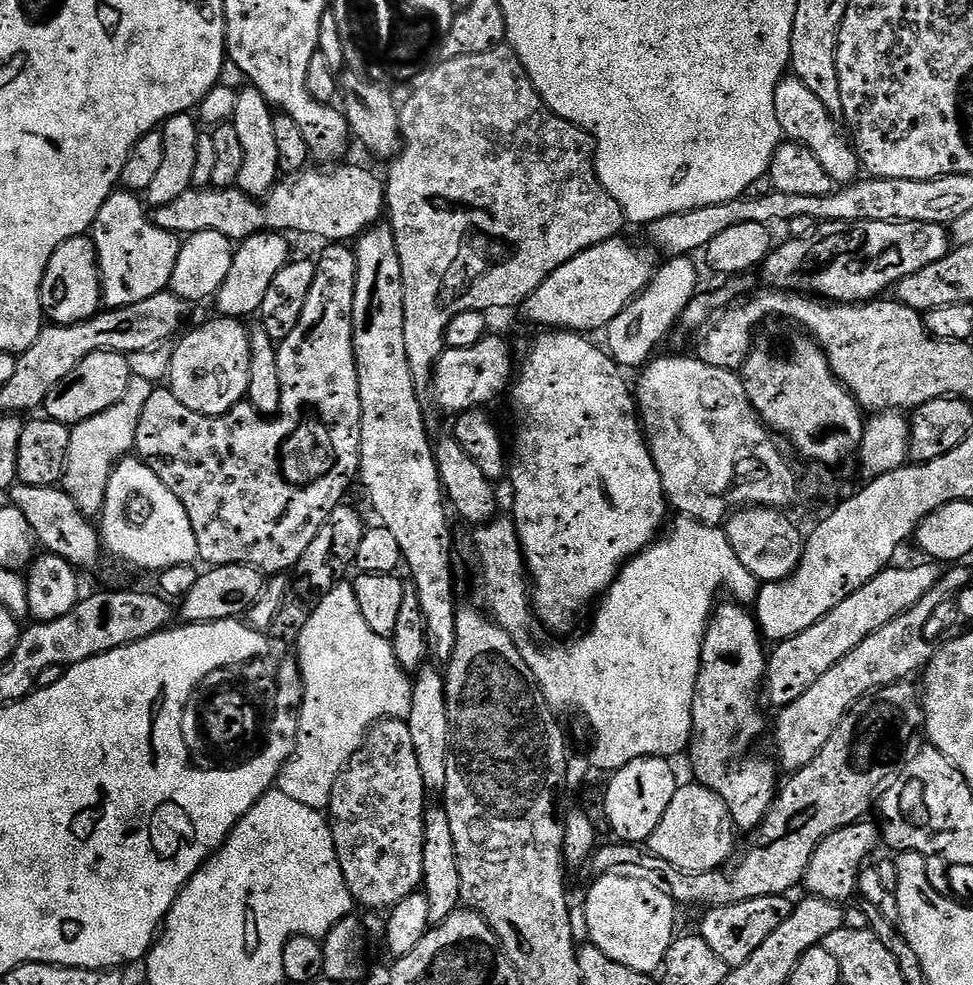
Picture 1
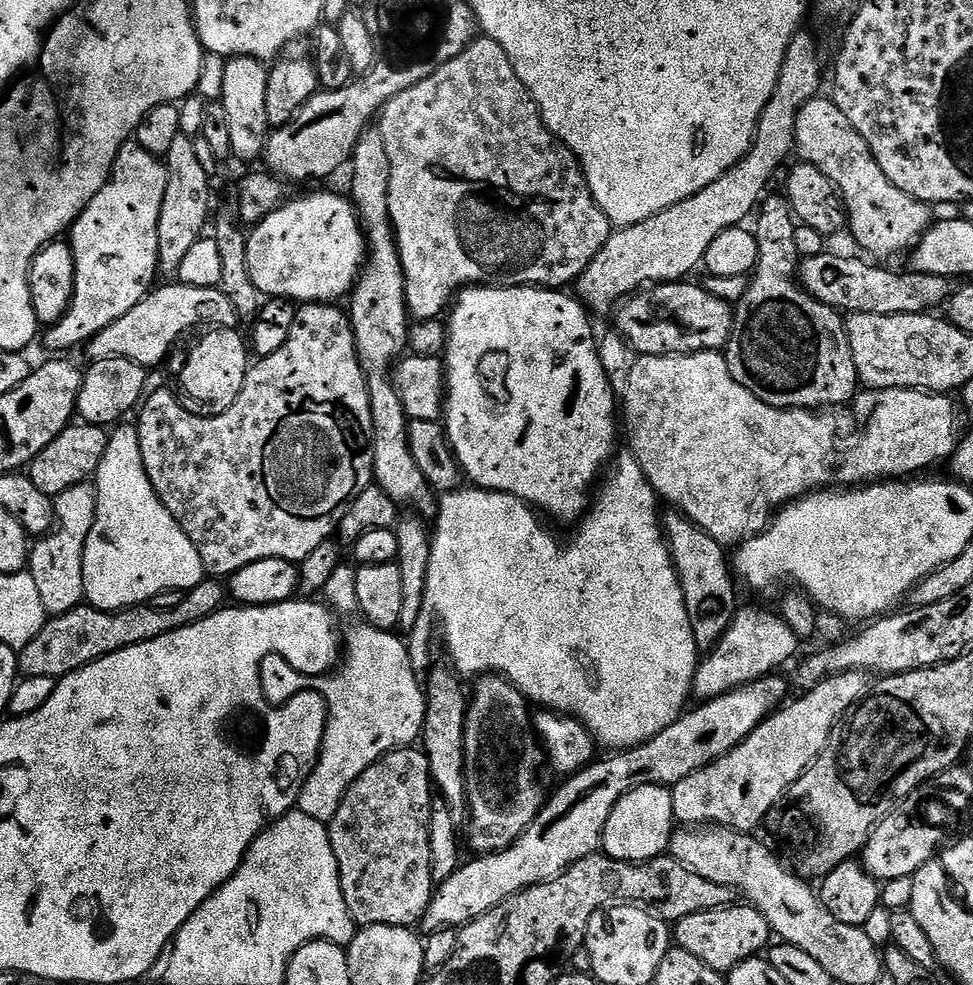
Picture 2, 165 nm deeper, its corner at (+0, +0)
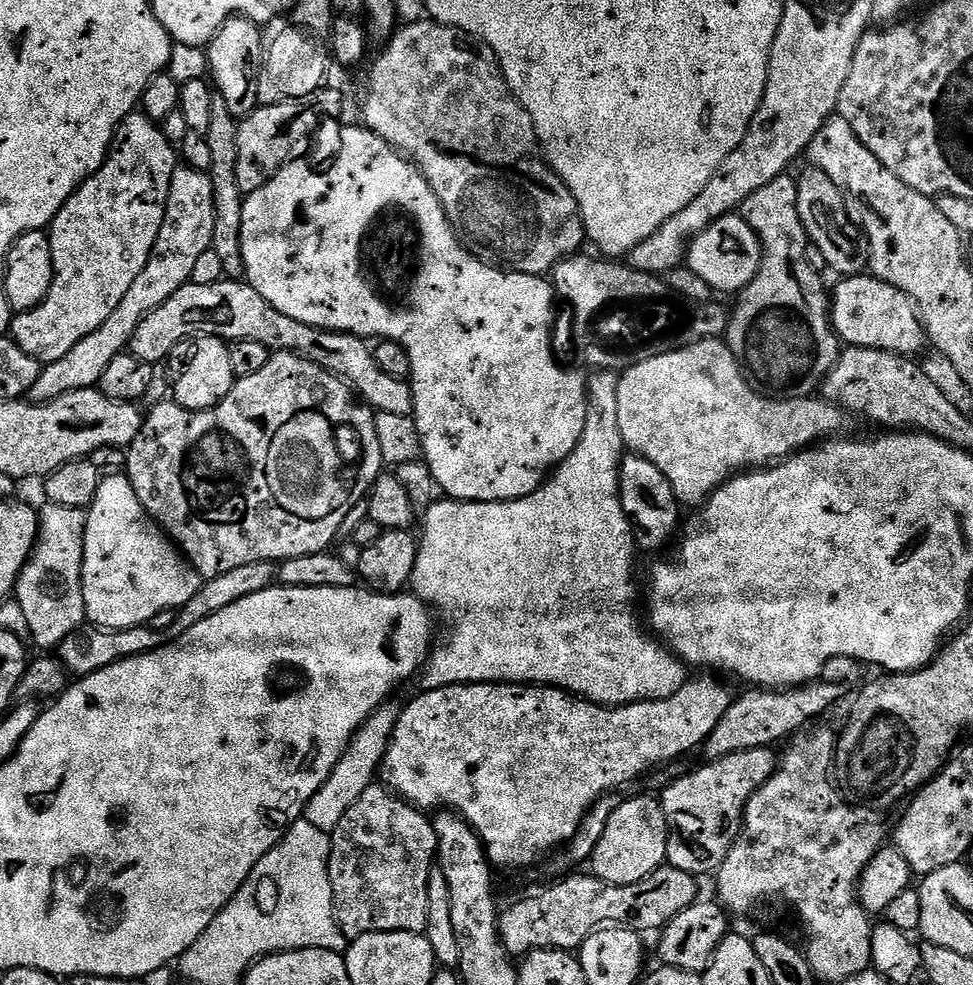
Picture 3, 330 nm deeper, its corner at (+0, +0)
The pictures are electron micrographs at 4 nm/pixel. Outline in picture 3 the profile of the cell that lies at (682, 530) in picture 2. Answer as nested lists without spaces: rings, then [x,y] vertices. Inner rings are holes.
[[[628,454],[620,463],[620,501],[635,531],[637,545],[643,551],[644,548],[648,552],[658,551],[672,535],[675,537],[681,531],[682,505],[674,494],[674,486],[670,486],[666,474],[662,474],[654,462],[646,462],[646,458]]]

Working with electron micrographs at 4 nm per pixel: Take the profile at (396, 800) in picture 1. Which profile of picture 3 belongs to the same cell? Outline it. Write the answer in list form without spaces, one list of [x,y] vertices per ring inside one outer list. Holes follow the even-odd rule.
[[[373,782],[346,810],[342,822],[330,833],[332,849],[330,850],[330,886],[334,898],[336,923],[340,925],[342,934],[349,941],[357,940],[362,934],[371,932],[418,932],[428,931],[428,887],[430,874],[436,859],[436,831],[421,809],[397,796],[391,788],[380,782]]]

